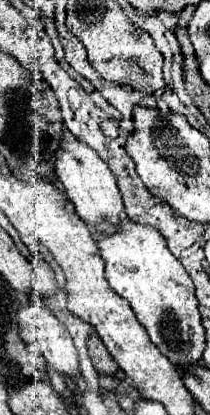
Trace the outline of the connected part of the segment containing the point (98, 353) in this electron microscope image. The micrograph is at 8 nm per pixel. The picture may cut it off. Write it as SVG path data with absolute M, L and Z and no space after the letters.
M92 332L88 338L88 352L90 352L90 358L94 362L94 368L102 376L114 376L118 372L118 364L114 362L114 358L110 356L110 352L106 350L104 342L100 340L100 336L96 332Z

